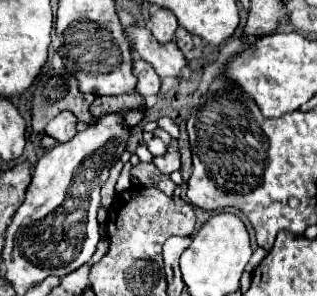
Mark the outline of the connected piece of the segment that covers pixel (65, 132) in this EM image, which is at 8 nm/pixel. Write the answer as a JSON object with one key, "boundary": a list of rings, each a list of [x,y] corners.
{"boundary":[[[61,111],[55,119],[51,119],[47,123],[45,133],[55,137],[59,143],[65,143],[65,141],[69,141],[77,133],[75,125],[77,125],[77,117],[71,111]]]}

